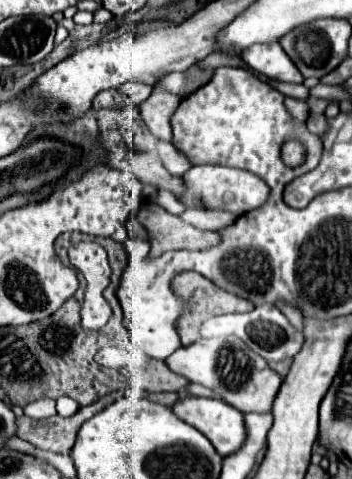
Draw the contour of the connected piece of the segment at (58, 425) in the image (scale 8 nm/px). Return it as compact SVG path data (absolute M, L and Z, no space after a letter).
M105 396L93 402L91 406L79 408L77 414L69 418L51 416L47 420L33 420L29 416L21 416L19 418L19 438L31 442L35 448L67 456L71 446L75 444L75 434L79 426L109 404L111 404L111 396Z

